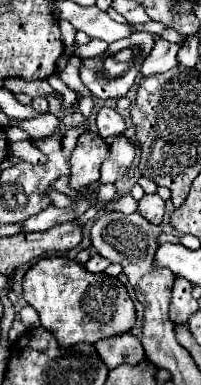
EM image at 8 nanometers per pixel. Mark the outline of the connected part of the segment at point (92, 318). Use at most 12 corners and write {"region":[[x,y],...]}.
{"region":[[35,262],[23,298],[61,346],[135,326],[115,276]]}

